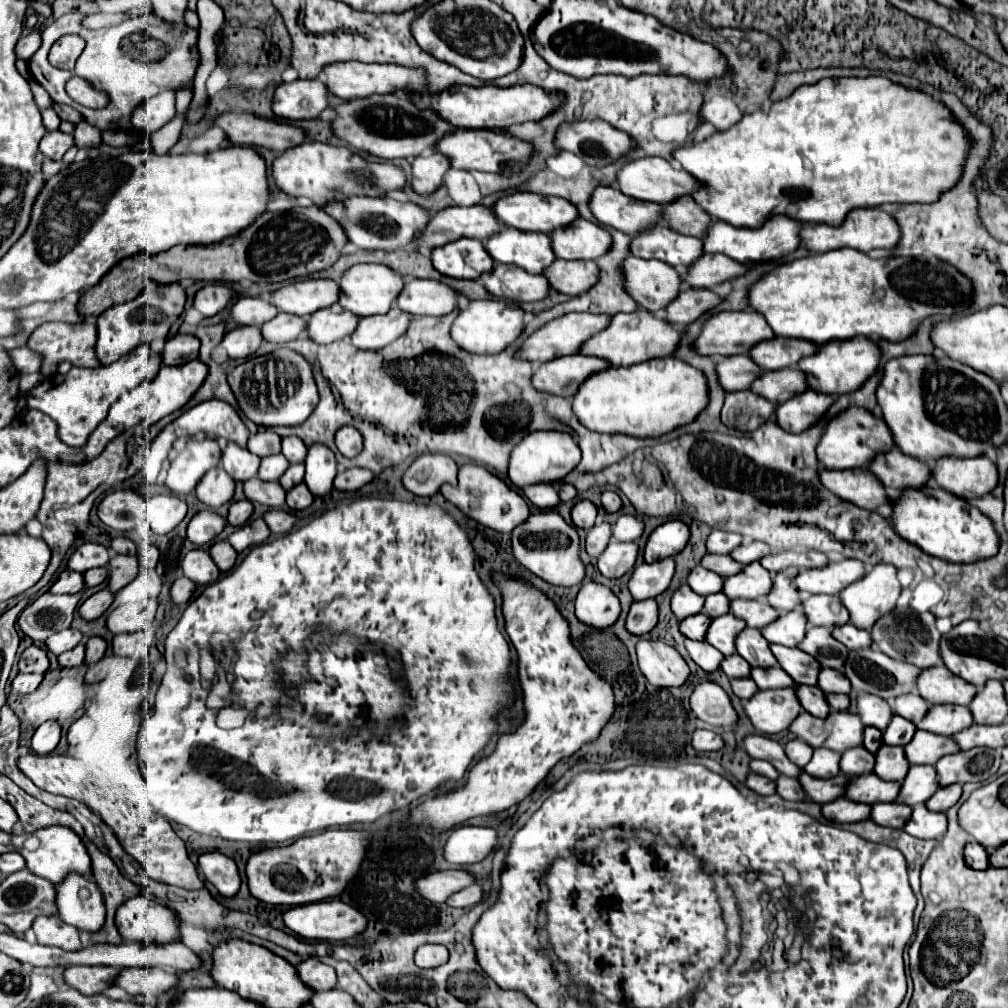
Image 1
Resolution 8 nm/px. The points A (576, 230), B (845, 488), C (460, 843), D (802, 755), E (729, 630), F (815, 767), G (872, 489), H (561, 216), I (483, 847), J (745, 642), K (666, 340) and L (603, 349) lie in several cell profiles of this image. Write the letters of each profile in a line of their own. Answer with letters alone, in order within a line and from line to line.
A
B G
C I
D
E
F
H
J
K L

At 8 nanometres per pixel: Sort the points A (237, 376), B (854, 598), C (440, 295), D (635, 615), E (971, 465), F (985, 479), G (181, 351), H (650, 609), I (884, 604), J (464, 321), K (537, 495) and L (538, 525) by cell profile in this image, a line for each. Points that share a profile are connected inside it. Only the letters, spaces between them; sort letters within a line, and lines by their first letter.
A
B I
C
D H
E F
G
J
K
L

